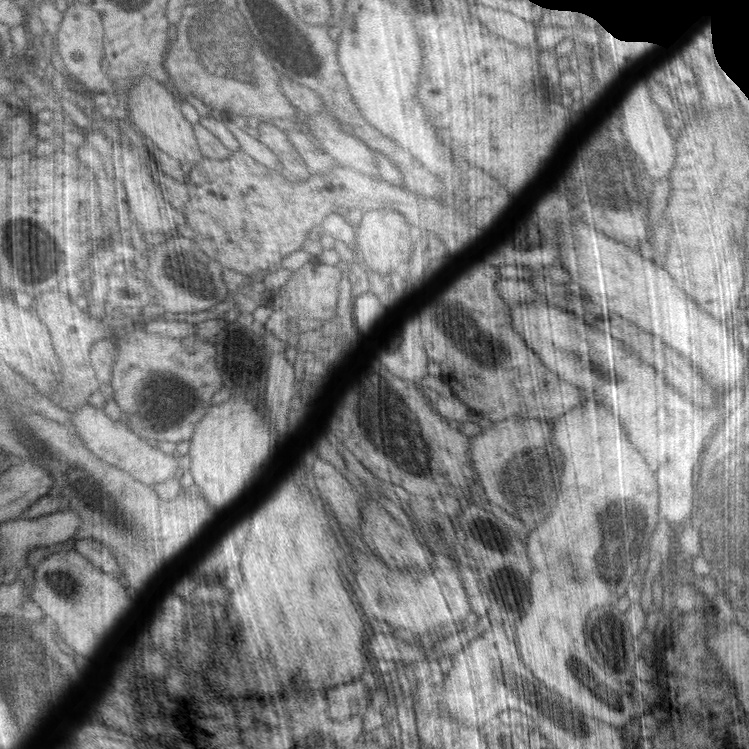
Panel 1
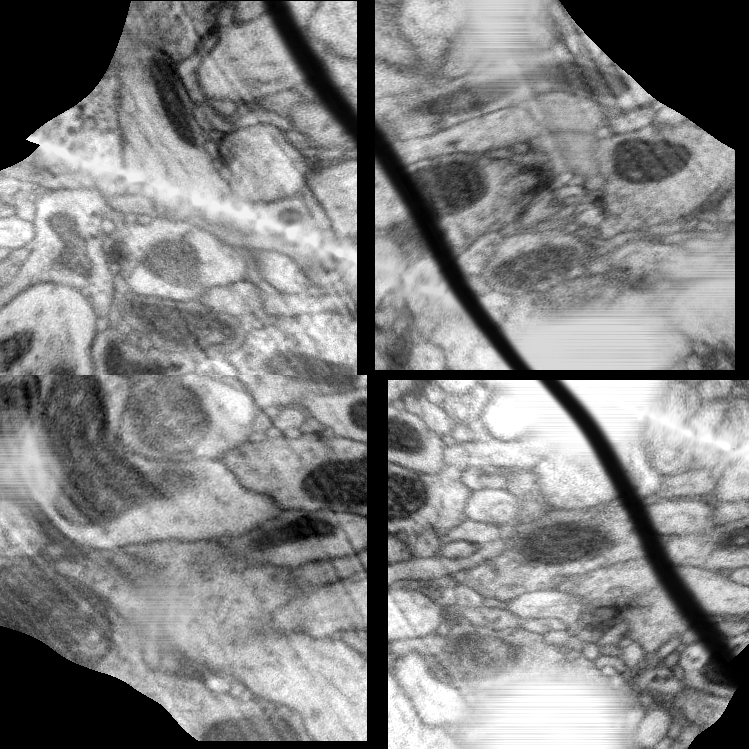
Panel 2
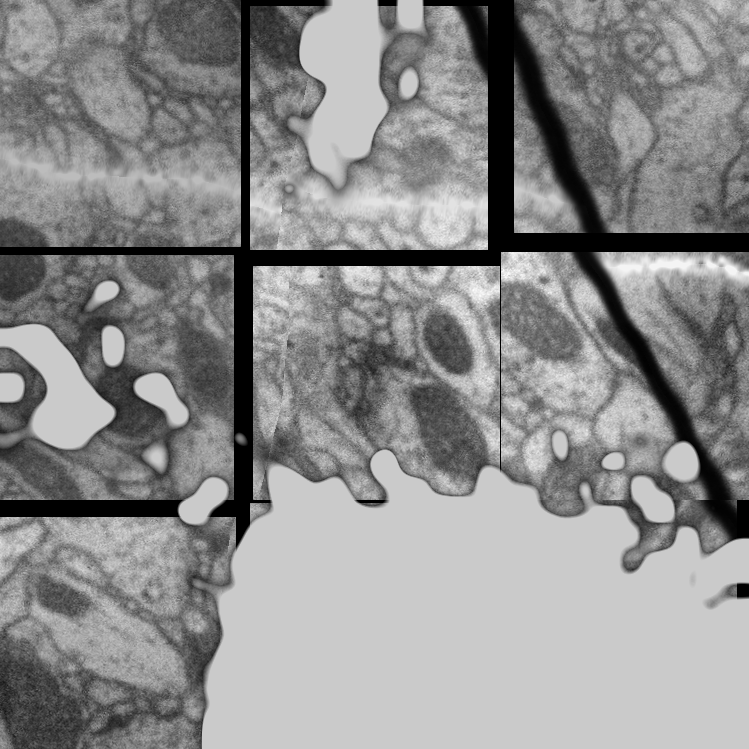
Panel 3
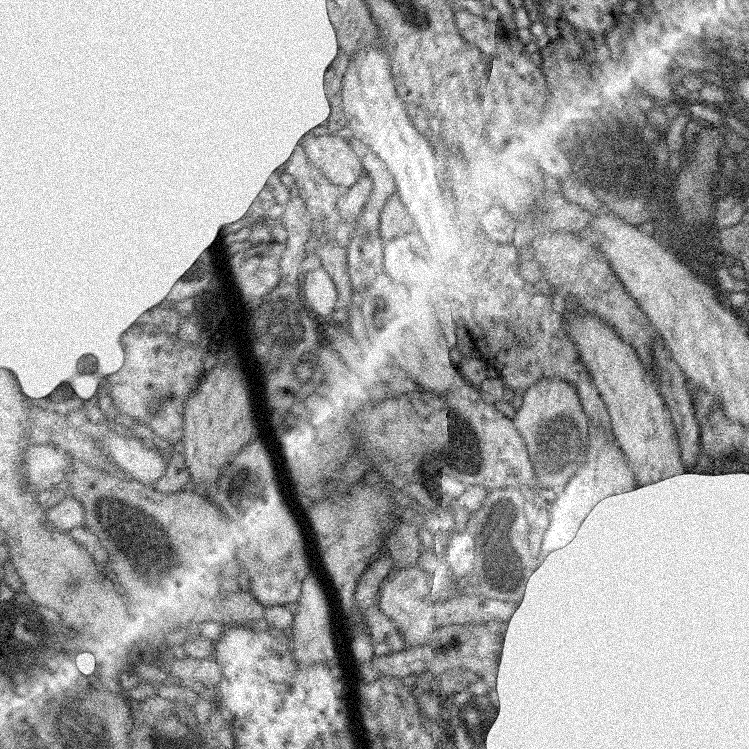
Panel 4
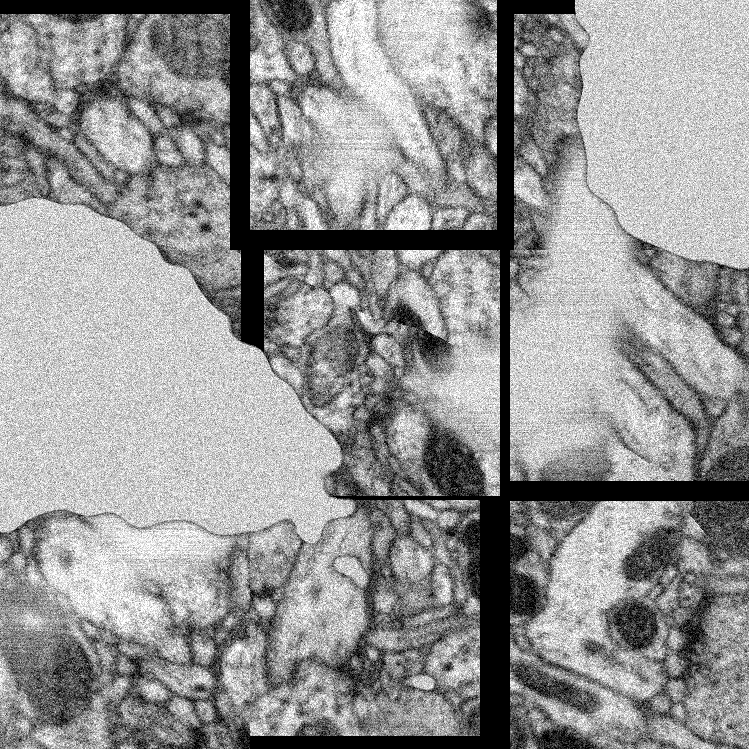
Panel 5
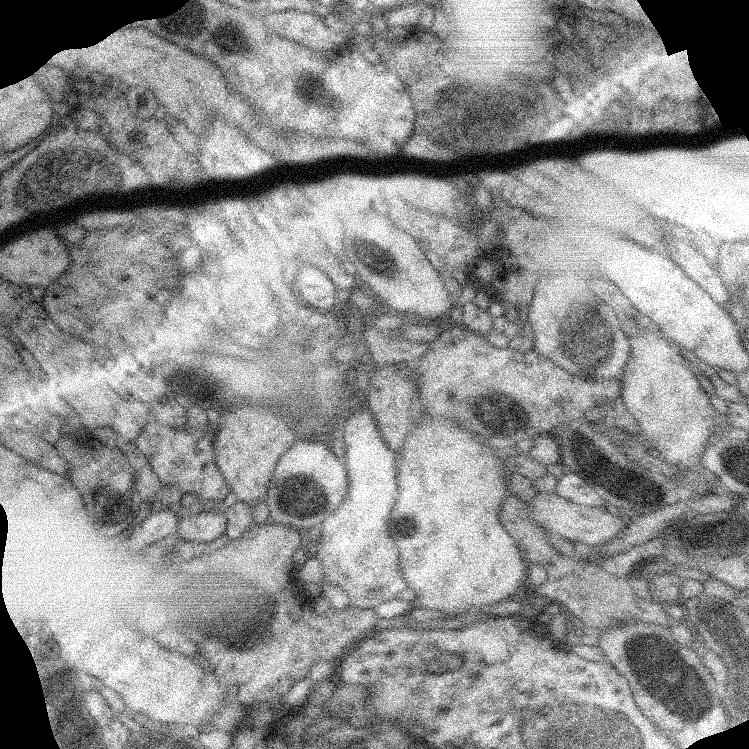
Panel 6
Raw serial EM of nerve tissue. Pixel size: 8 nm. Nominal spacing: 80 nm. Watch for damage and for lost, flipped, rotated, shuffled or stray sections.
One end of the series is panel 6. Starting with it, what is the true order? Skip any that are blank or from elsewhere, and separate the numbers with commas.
6, 4, 5, 1, 3, 2

